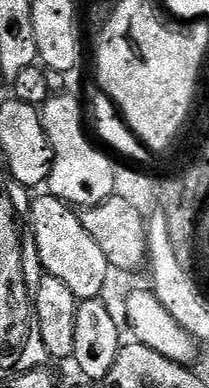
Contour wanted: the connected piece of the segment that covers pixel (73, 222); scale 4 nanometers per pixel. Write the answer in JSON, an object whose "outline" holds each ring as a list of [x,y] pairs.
{"outline":[[[43,194],[37,199],[35,196],[28,208],[28,220],[34,233],[41,268],[51,278],[62,281],[62,285],[74,293],[77,301],[101,298],[110,274],[106,253],[102,253],[98,241],[94,241],[94,237],[82,229],[79,214],[69,204],[63,203],[54,194]]]}

